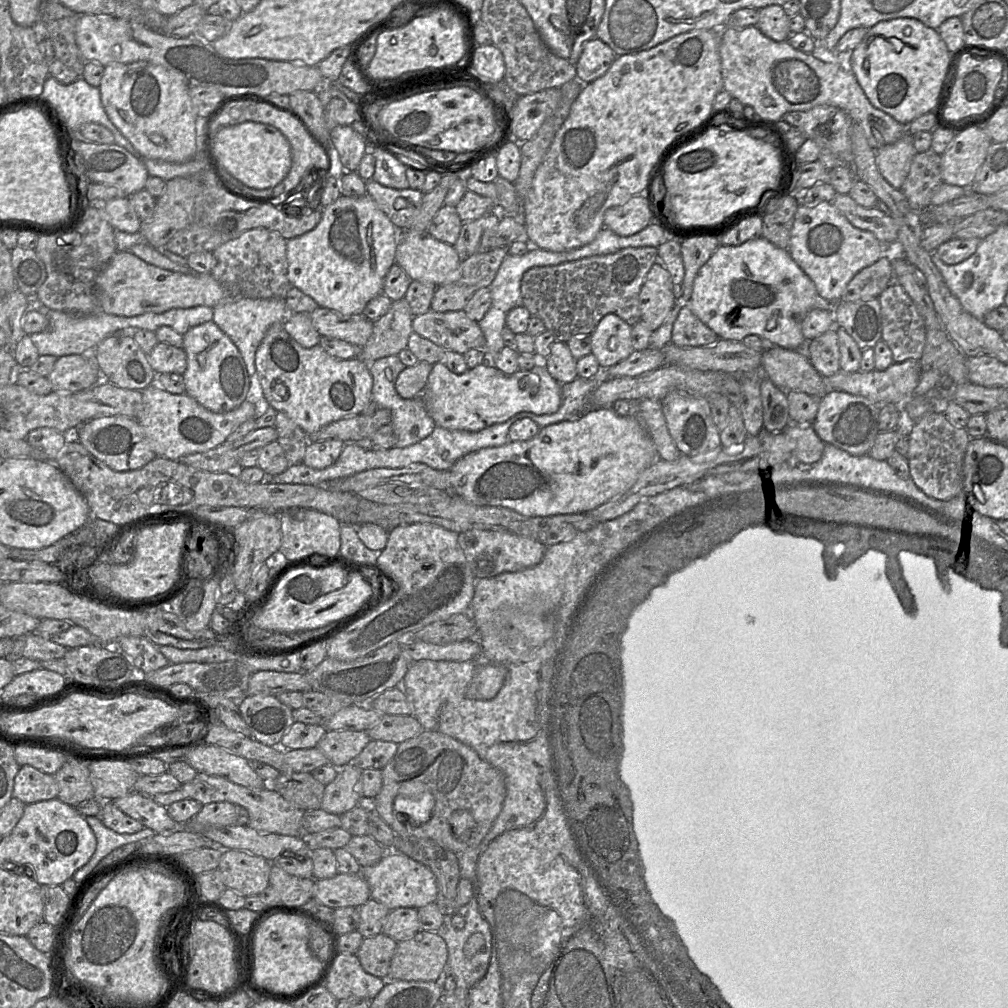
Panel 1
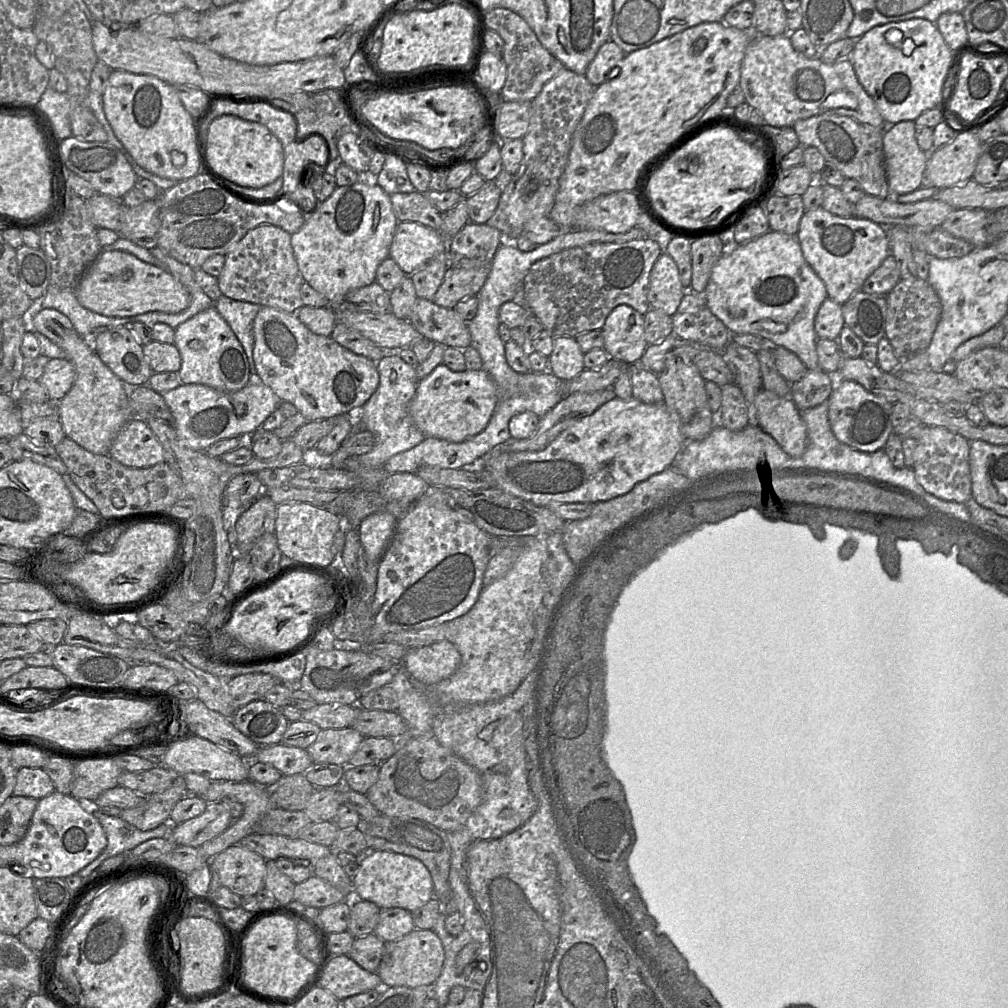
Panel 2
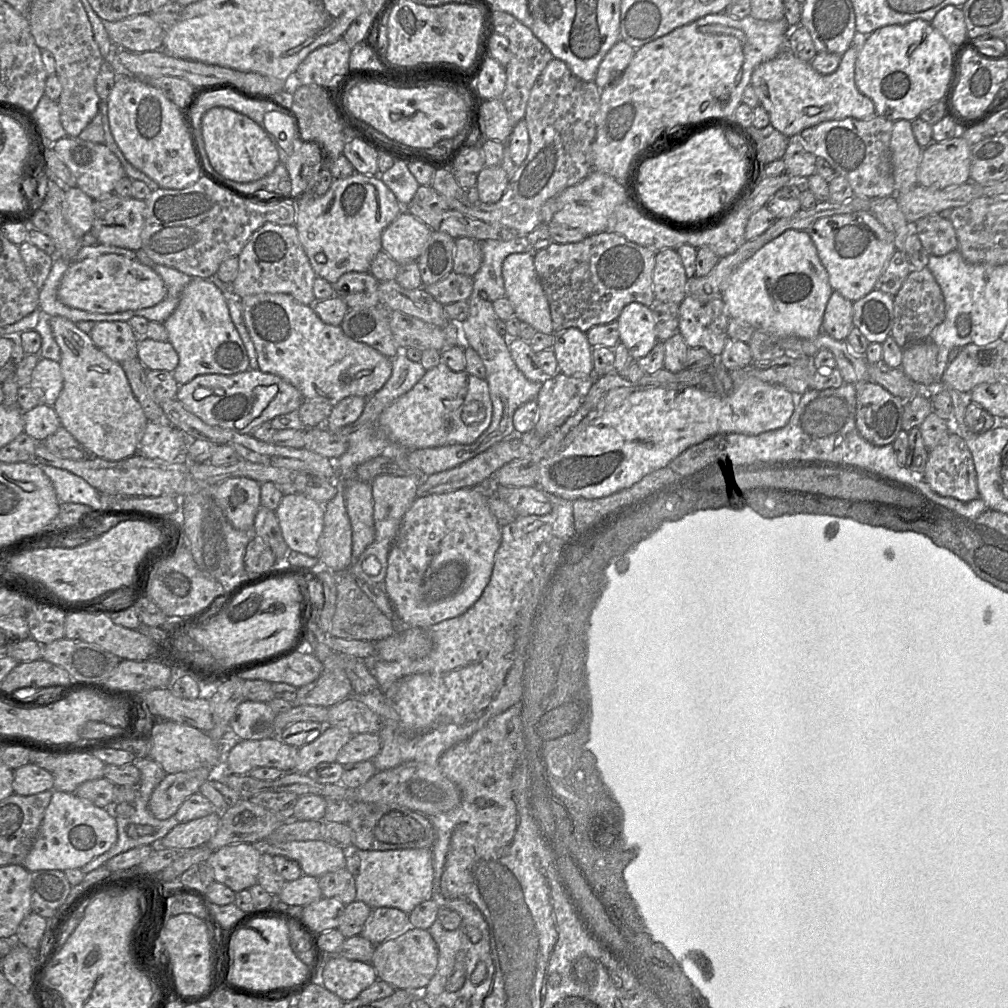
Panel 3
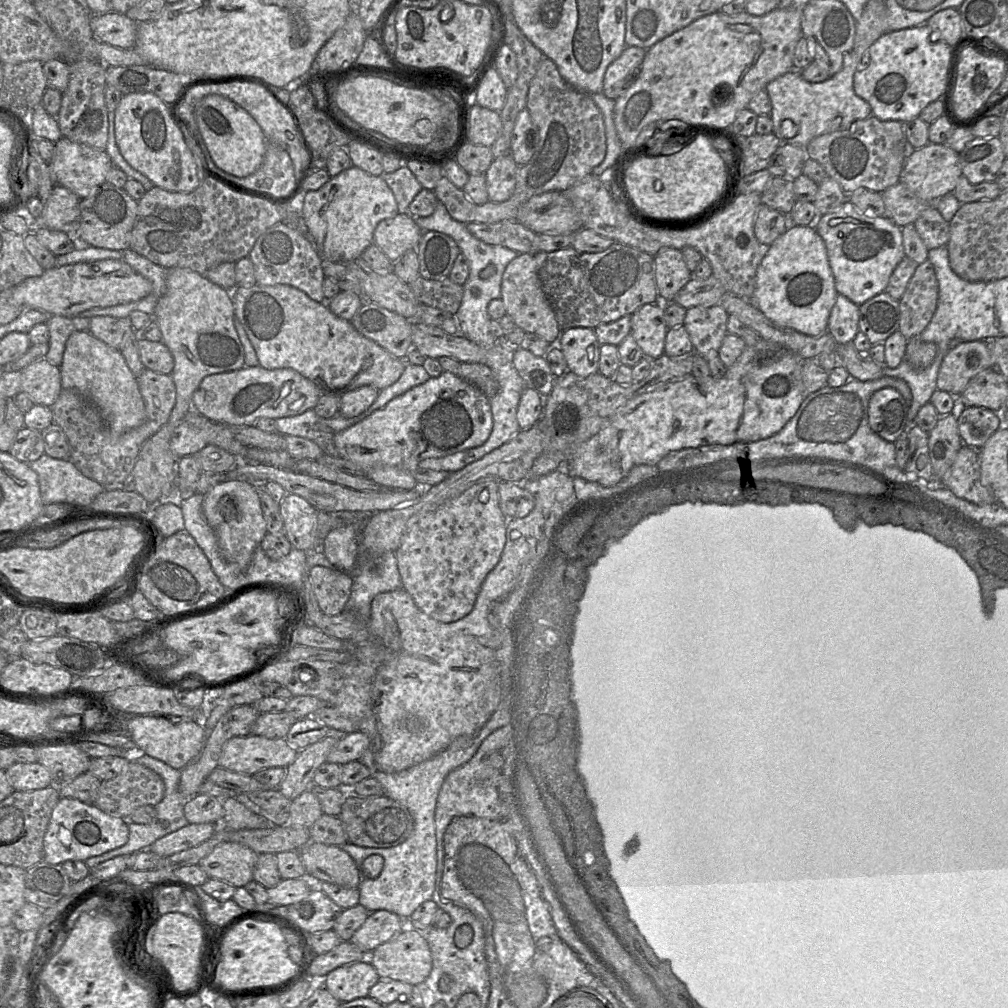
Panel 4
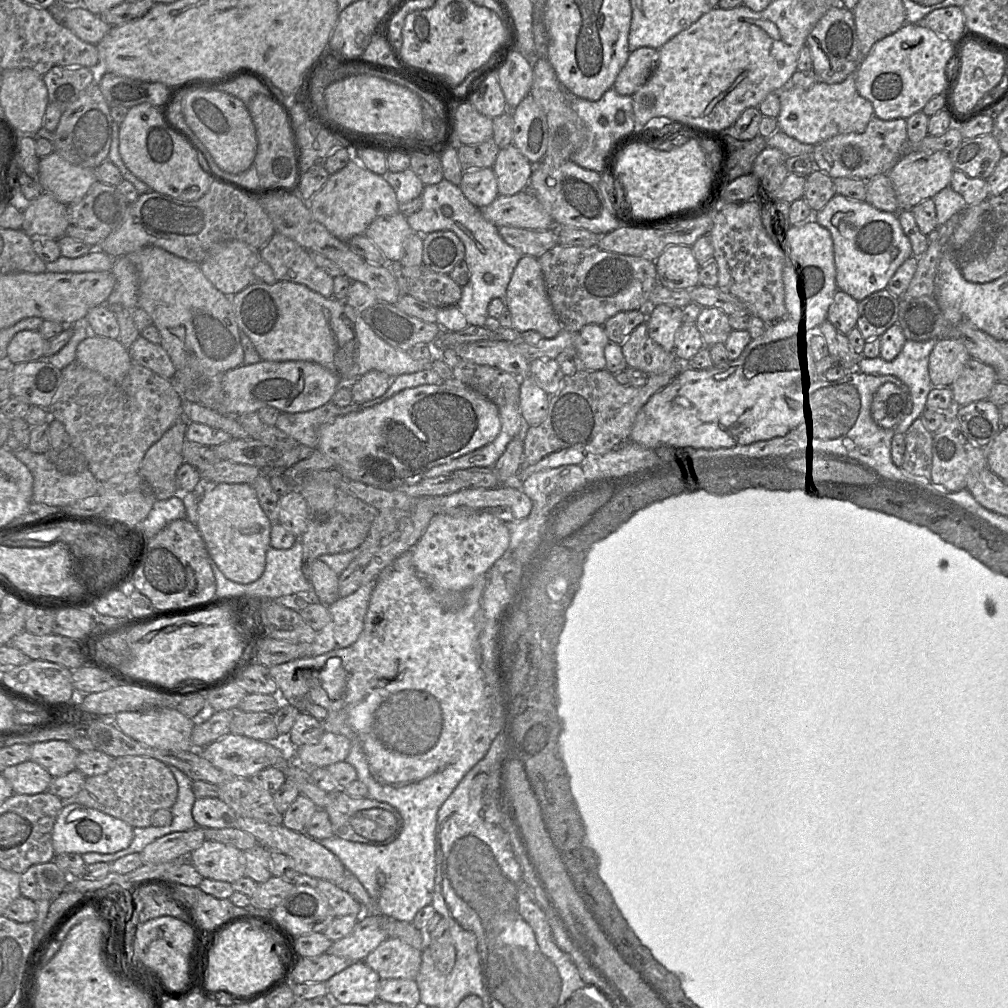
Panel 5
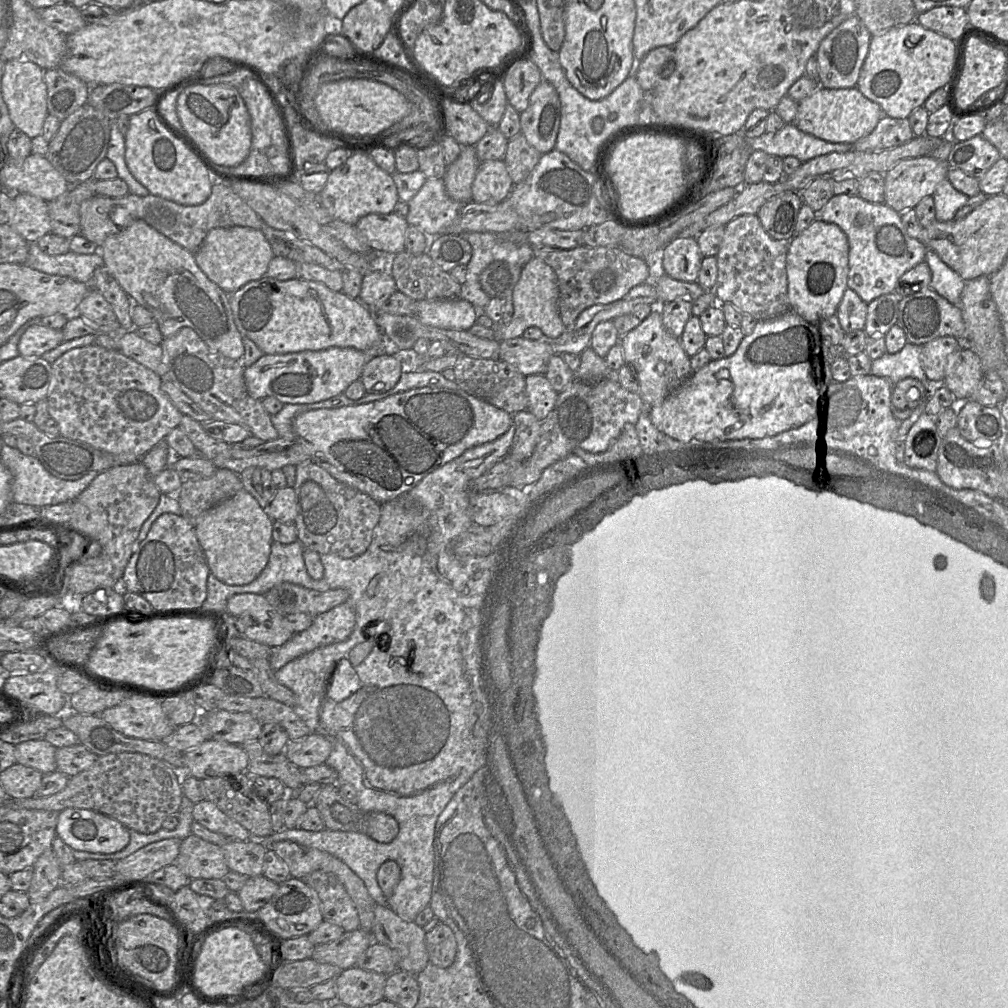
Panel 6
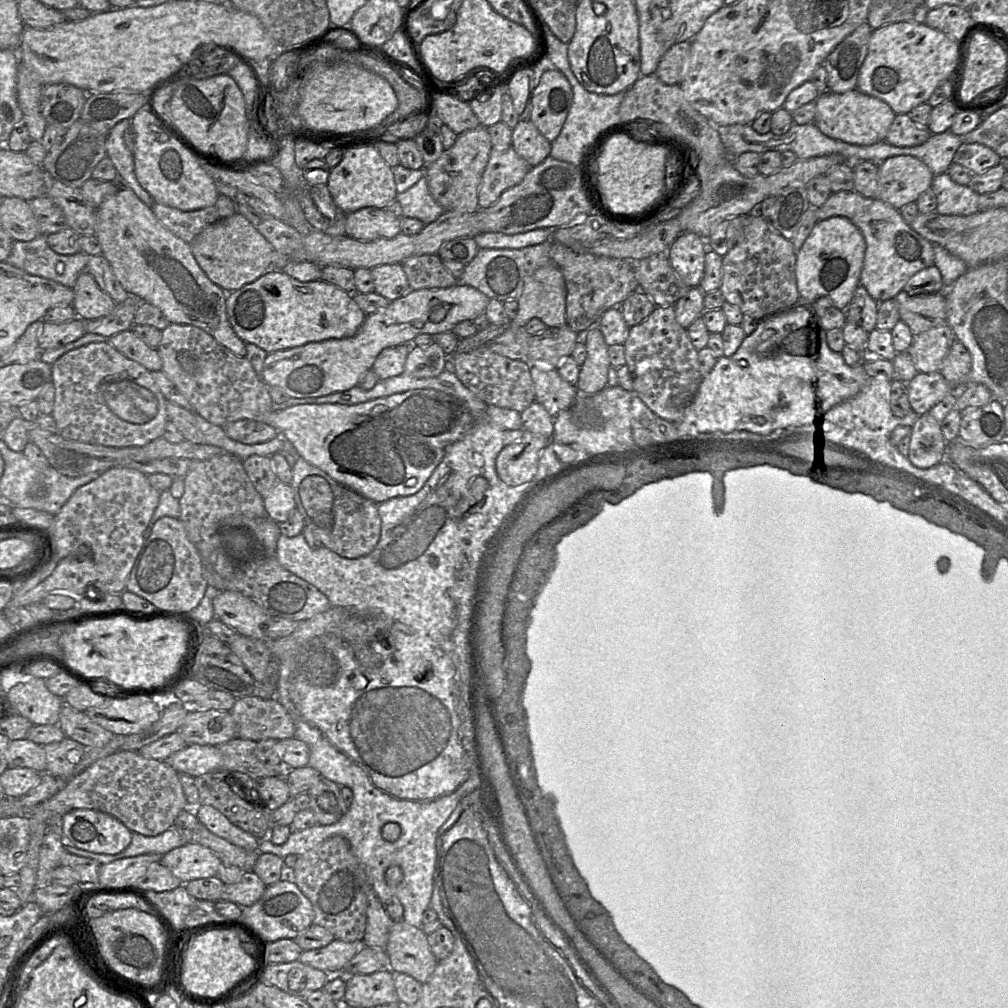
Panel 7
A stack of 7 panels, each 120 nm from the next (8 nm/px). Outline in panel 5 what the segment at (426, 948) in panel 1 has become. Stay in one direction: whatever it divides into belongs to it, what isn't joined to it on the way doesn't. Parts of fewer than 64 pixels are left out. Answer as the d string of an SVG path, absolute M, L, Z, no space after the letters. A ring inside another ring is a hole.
M387 938L363 961L381 979L415 980L422 961L422 951L399 938Z

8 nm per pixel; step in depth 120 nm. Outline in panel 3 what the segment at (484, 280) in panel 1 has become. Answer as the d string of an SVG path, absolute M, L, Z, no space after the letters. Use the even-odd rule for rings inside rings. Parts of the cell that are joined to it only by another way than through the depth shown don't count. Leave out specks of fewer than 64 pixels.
M451 271L440 281L422 285L437 302L442 305L463 301L469 298L473 290L473 277Z

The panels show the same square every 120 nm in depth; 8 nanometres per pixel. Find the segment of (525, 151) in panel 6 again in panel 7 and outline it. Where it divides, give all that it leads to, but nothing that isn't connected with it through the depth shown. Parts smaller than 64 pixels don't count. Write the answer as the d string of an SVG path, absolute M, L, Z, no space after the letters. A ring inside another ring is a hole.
M520 120L512 132L511 147L531 167L535 167L550 156L551 142L530 120Z

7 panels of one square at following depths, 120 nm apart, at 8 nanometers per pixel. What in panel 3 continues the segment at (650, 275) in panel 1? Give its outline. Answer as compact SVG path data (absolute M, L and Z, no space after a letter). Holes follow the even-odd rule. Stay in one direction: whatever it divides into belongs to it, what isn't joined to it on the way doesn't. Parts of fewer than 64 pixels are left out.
M664 248L657 252L652 280L657 303L680 304L683 301L688 277L676 249Z

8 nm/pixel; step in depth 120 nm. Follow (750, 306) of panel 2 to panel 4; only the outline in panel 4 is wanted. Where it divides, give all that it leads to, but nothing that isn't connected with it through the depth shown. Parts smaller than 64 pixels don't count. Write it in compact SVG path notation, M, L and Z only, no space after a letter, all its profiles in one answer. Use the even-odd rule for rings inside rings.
M790 223L790 227L769 246L758 266L750 302L775 324L805 335L817 336L827 329L829 314L837 295L823 238L812 226Z

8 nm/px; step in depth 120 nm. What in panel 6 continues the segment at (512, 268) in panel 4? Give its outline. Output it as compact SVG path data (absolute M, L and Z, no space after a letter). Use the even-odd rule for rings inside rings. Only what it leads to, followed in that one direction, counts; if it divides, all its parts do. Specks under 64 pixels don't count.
M534 257L523 266L520 278L513 289L511 299L514 313L511 321L508 324L496 323L492 327L495 339L502 341L521 337L524 331L532 326L539 328L547 339L555 339L562 335L566 328L559 314L558 297L556 273L544 261Z

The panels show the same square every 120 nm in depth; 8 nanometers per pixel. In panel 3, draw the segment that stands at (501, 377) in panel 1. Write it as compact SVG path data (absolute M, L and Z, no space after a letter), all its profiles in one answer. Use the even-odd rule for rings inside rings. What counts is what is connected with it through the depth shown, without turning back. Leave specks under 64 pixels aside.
M440 362L381 413L379 425L391 441L414 450L471 444L487 429L491 417L492 403L486 380L466 371L454 372Z

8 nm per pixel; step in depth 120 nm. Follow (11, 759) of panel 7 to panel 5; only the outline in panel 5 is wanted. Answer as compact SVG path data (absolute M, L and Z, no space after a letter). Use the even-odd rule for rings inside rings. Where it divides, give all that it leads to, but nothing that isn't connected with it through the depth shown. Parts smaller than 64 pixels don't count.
M50 740L31 745L31 760L43 766L53 778L75 770L78 753L68 741Z

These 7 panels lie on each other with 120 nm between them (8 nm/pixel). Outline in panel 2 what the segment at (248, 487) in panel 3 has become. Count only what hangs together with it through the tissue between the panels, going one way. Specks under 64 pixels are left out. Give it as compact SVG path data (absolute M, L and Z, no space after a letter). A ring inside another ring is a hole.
M256 473L239 474L230 479L223 492L224 529L230 516L235 521L261 494L263 485Z

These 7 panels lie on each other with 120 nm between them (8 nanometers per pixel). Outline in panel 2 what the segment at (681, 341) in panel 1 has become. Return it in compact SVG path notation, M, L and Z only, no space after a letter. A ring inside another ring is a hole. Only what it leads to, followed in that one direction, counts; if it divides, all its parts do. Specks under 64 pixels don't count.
M687 291L672 316L673 334L684 341L706 345L723 352L731 332L709 309L703 293Z

